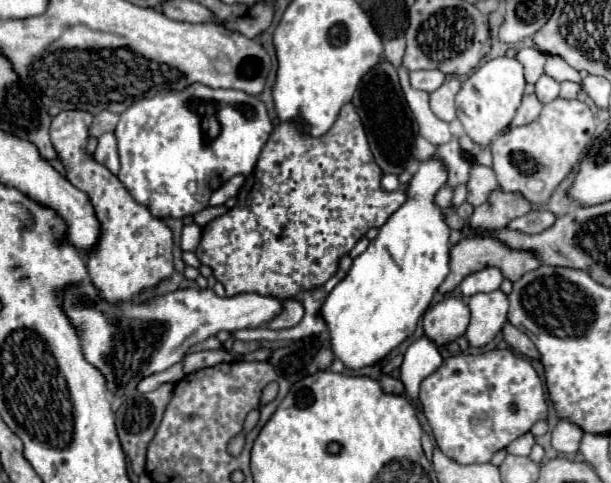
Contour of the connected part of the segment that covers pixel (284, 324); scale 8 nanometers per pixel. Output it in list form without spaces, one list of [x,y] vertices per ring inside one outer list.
[[[289,298],[285,300],[285,308],[283,308],[283,314],[279,314],[275,320],[271,320],[267,326],[271,330],[283,330],[283,328],[293,328],[297,326],[305,316],[305,308],[301,302]]]

